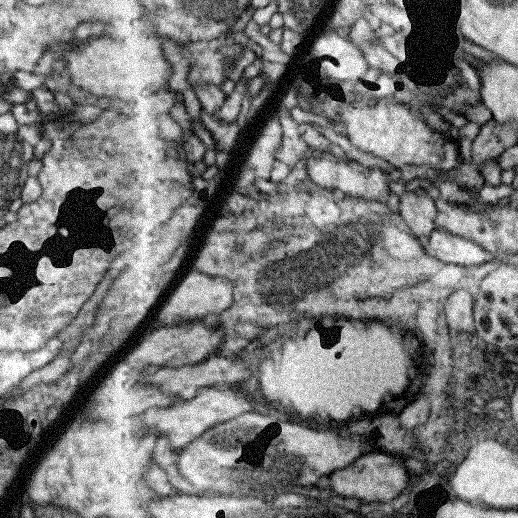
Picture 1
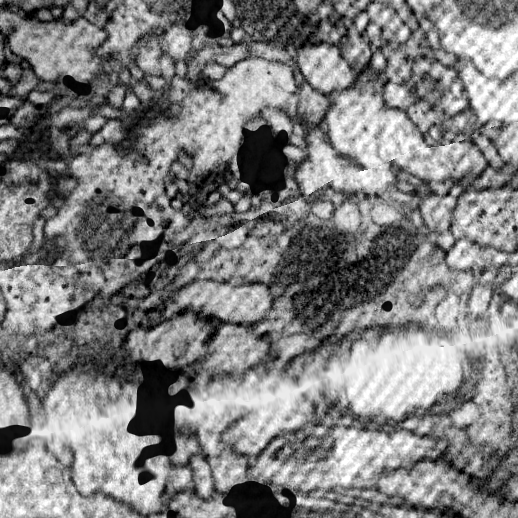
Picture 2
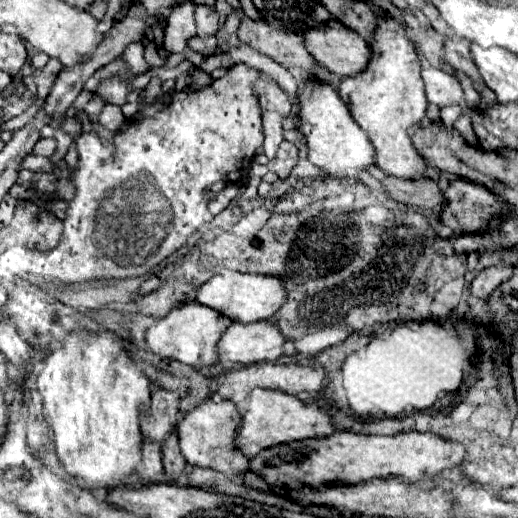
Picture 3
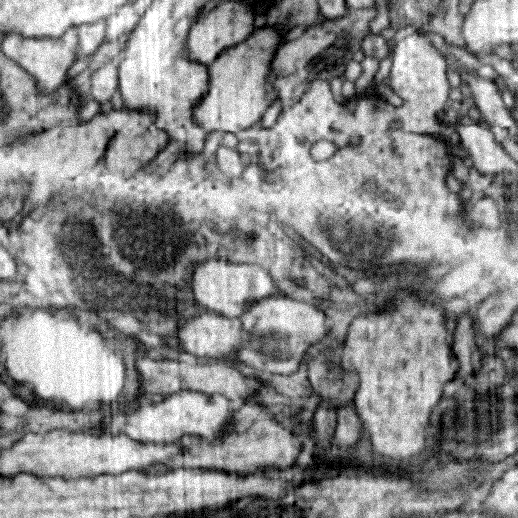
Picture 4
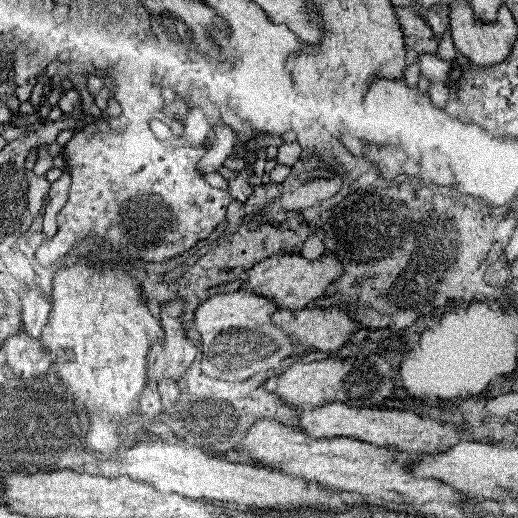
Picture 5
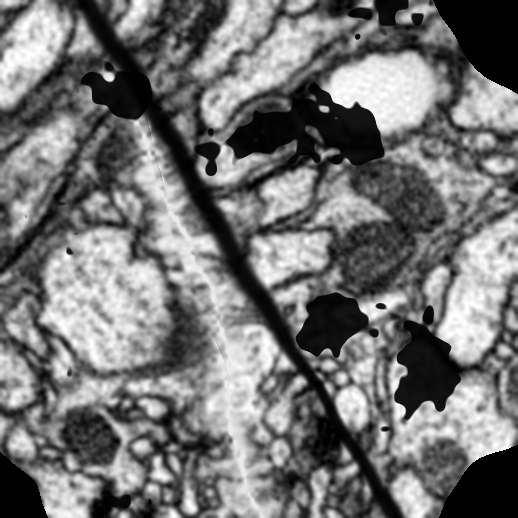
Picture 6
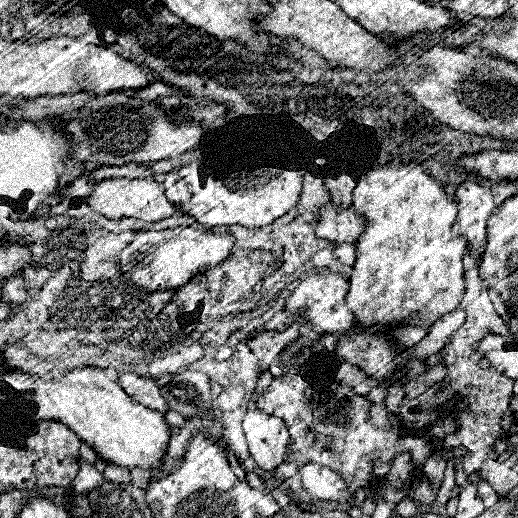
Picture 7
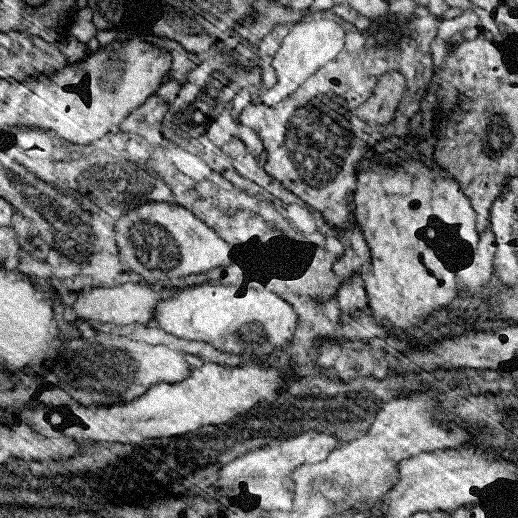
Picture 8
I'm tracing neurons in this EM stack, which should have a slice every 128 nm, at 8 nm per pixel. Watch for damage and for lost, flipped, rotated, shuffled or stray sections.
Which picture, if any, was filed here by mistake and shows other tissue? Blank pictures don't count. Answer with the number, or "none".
none

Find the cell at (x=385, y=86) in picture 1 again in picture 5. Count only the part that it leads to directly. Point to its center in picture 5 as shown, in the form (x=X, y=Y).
(x=437, y=70)

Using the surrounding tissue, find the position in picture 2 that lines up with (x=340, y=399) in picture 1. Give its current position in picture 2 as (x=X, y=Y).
(x=372, y=405)

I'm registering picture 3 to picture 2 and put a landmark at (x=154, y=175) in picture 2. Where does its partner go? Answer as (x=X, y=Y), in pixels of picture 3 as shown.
(x=177, y=169)

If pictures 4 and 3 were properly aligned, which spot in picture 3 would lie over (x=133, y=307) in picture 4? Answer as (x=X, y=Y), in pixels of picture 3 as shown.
(x=358, y=308)

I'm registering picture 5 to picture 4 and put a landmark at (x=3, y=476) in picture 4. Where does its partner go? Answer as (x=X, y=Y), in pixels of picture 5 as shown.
(x=498, y=480)

